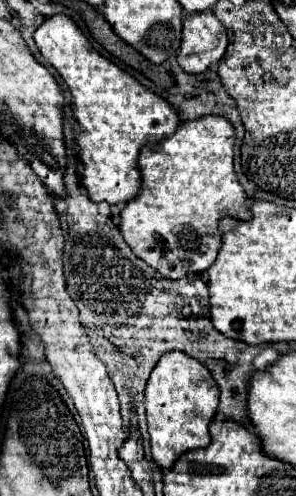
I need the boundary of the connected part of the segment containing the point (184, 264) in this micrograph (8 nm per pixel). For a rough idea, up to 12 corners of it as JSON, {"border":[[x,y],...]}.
{"border":[[225,117],[139,153],[121,235],[167,279],[203,273],[249,219]]}

